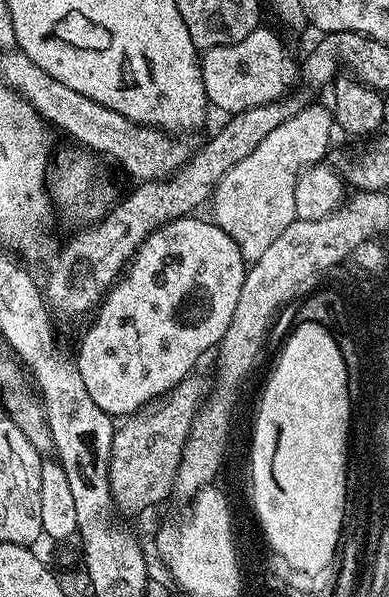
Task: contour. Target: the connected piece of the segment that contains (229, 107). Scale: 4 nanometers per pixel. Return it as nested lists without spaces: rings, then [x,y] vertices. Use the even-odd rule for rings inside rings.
[[[266,26],[255,28],[253,34],[249,34],[249,38],[241,38],[241,42],[206,49],[199,65],[201,78],[205,82],[207,103],[212,109],[220,108],[227,112],[223,114],[253,110],[253,106],[265,106],[280,99],[288,91],[287,84],[294,85],[297,80],[296,61],[294,64],[287,60],[282,42]]]

